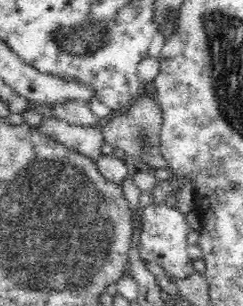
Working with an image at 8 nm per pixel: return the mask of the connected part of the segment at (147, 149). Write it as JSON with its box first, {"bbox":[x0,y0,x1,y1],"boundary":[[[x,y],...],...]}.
{"bbox":[103,92,170,170],"boundary":[[[141,92],[129,107],[120,112],[114,112],[103,121],[104,143],[109,143],[113,148],[122,149],[126,156],[135,156],[135,158],[143,160],[154,170],[170,170],[160,148],[162,119],[162,108],[153,99]]]}

